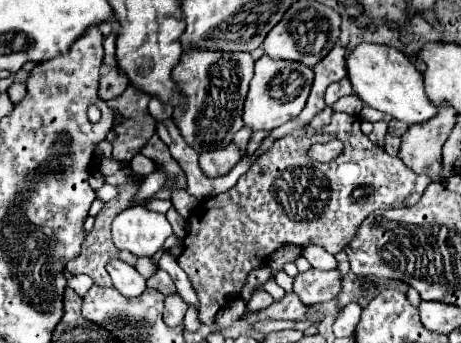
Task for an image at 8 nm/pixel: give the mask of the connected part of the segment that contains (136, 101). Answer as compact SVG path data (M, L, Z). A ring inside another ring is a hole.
M131 84L121 96L109 100L107 104L123 116L121 126L113 128L117 132L117 140L113 142L113 158L131 160L155 132L155 118L147 112L149 94Z

